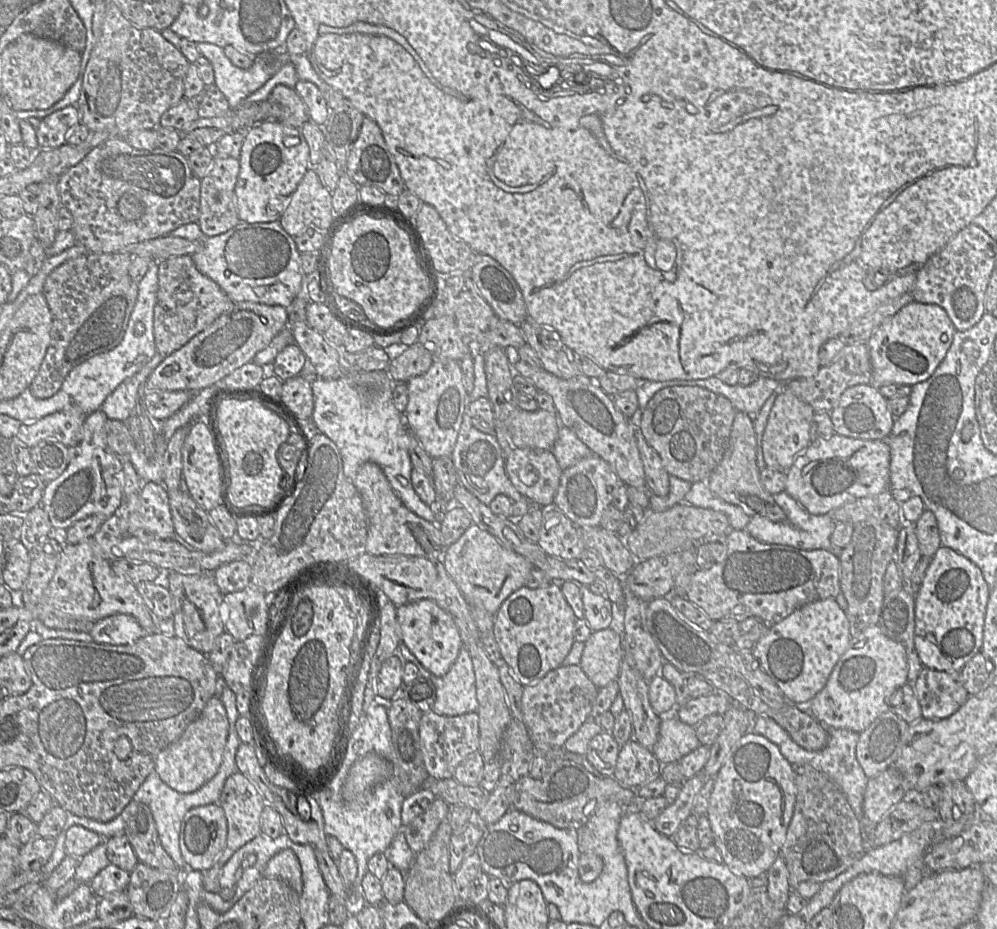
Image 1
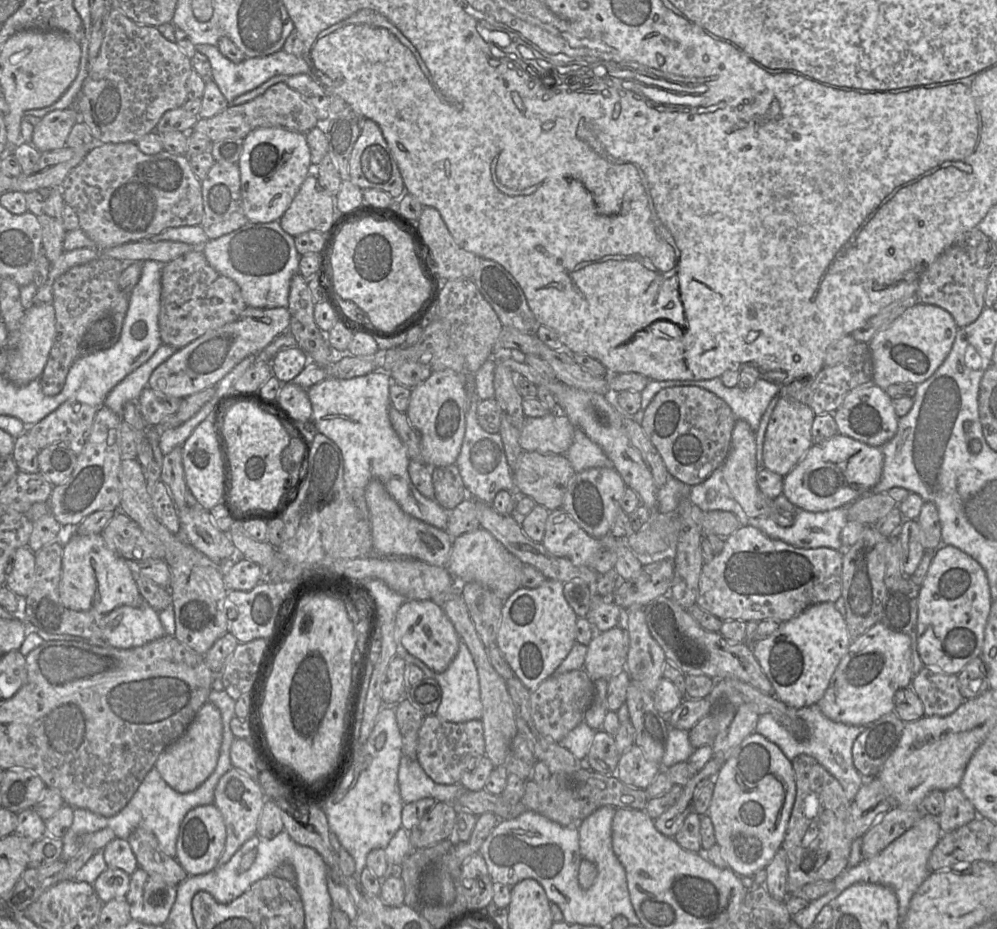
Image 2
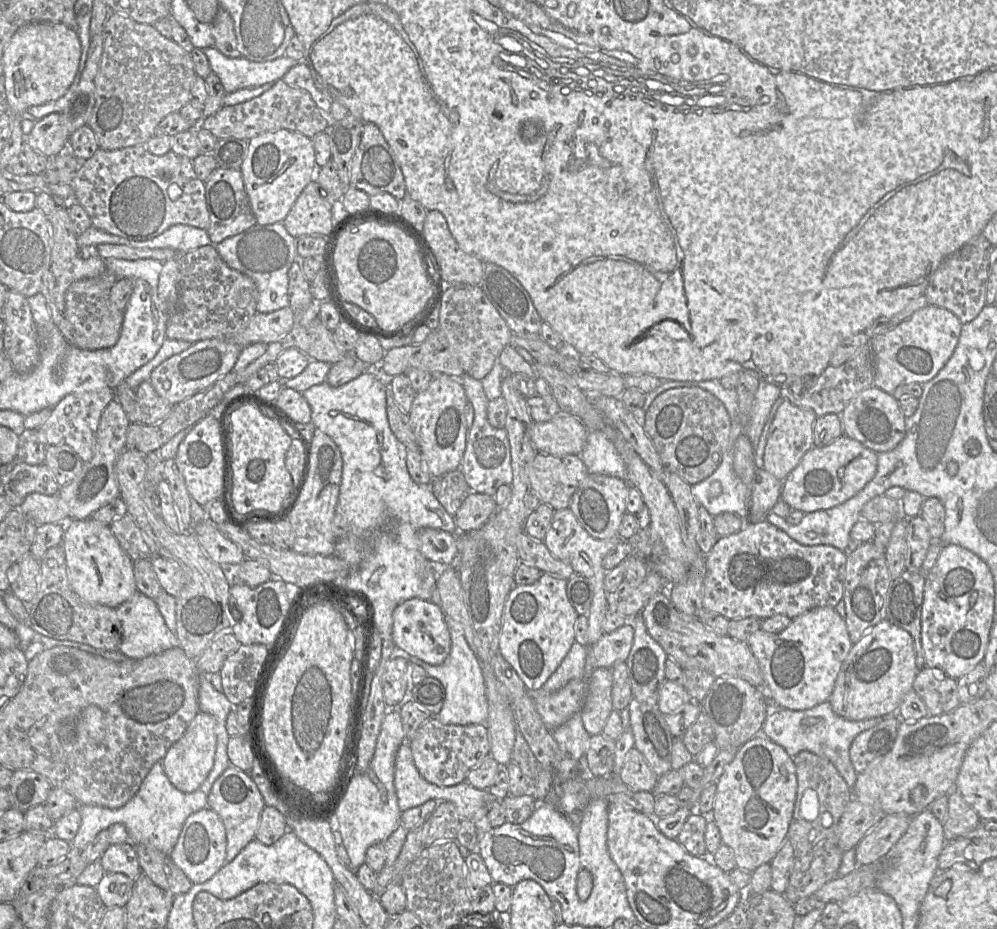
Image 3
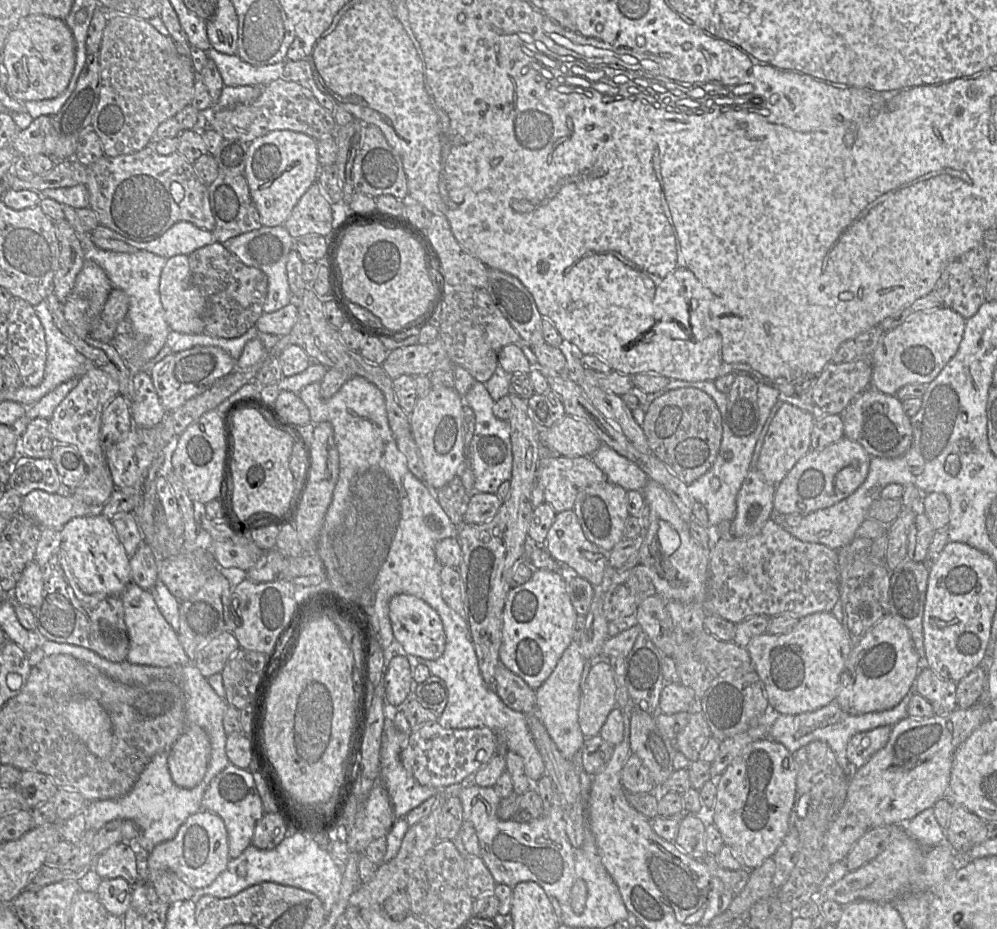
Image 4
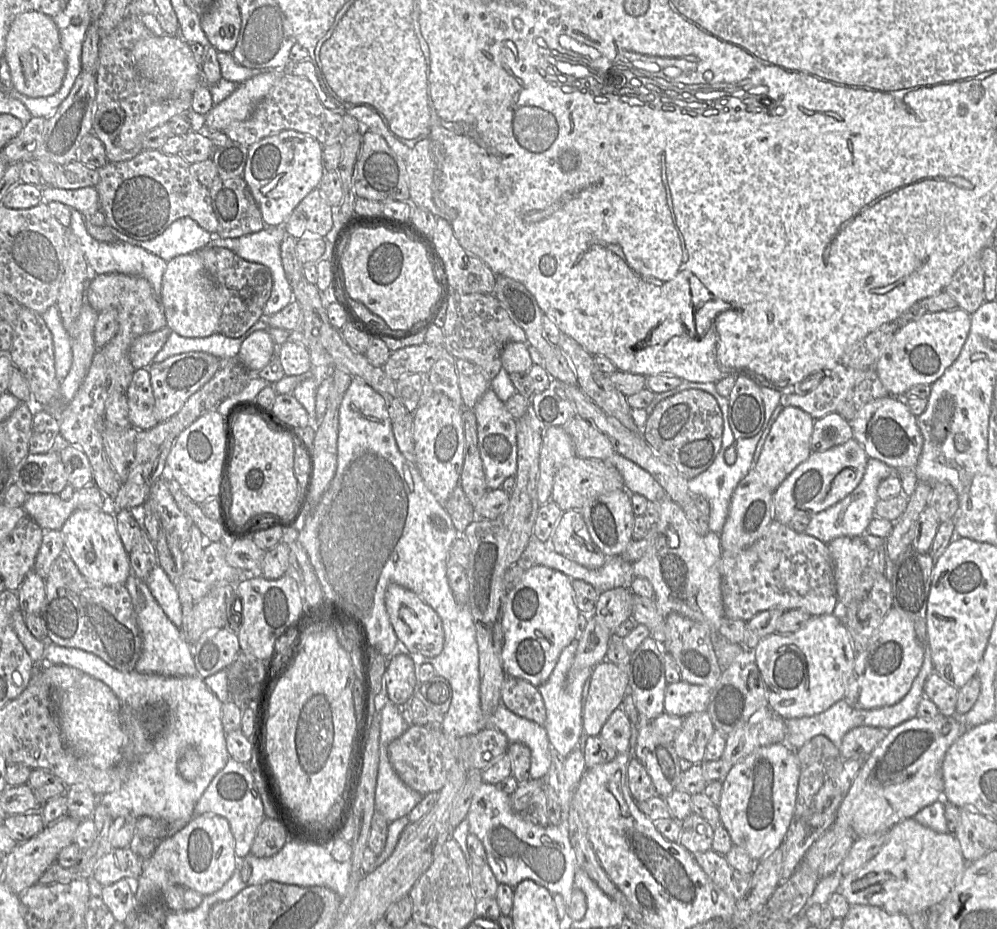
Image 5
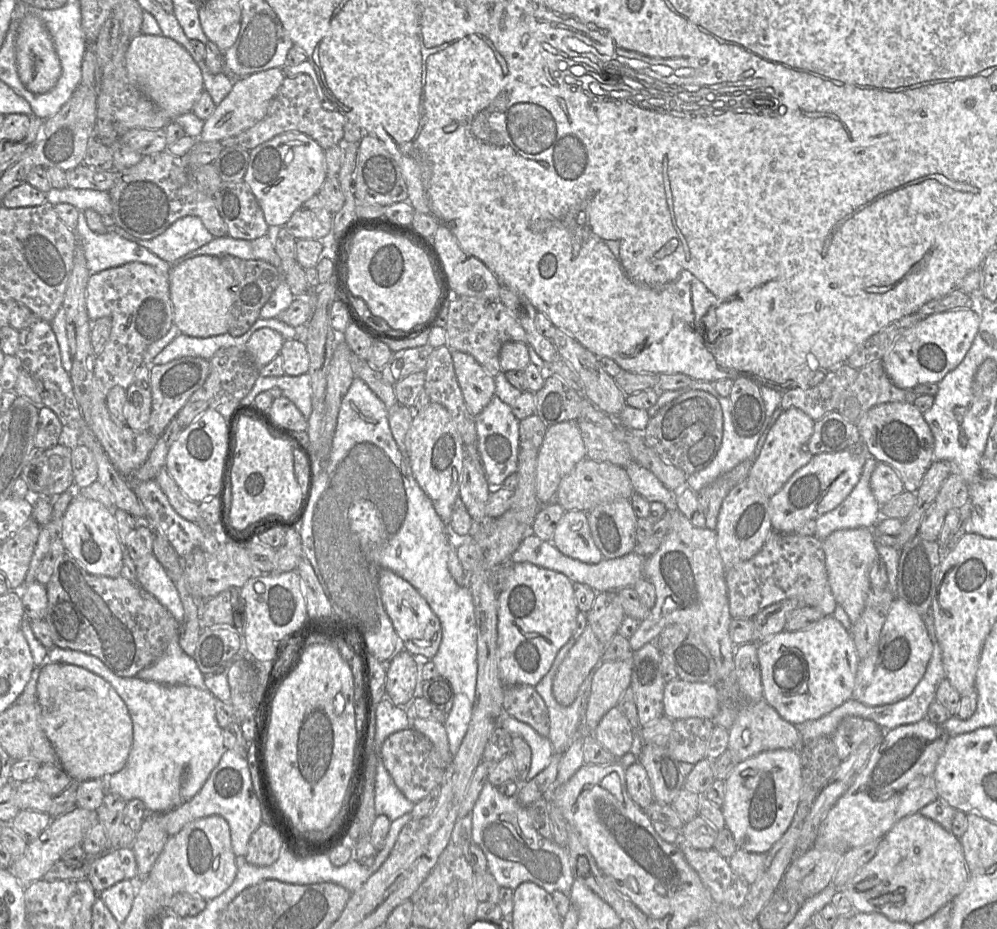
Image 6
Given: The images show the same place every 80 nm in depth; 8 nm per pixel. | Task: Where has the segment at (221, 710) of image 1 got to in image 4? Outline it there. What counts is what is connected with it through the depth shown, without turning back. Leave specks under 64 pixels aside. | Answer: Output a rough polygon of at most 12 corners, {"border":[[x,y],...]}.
{"border":[[187,725],[168,755],[173,782],[196,787],[210,753],[206,732]]}

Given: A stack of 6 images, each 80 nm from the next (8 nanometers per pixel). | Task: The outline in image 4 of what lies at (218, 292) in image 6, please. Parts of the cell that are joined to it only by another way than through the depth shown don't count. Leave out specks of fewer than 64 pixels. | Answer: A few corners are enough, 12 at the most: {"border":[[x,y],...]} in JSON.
{"border":[[188,255],[167,259],[159,294],[170,331],[204,333]]}

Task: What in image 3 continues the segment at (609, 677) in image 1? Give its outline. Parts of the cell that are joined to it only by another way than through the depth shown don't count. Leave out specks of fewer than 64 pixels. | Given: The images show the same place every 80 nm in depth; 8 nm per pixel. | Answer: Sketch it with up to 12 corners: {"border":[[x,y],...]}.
{"border":[[630,624],[588,647],[593,669],[625,662],[634,639]]}

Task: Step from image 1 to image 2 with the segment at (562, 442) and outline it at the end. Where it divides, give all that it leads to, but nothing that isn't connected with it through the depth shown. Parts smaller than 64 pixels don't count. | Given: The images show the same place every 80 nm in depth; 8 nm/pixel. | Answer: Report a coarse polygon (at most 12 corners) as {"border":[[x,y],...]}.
{"border":[[575,428],[564,455],[576,473],[613,468],[604,451]]}

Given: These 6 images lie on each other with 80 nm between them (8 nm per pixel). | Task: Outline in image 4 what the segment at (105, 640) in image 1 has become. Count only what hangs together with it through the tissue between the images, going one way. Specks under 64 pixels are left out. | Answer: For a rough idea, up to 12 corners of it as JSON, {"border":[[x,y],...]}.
{"border":[[150,591],[120,597],[129,663],[193,663]]}

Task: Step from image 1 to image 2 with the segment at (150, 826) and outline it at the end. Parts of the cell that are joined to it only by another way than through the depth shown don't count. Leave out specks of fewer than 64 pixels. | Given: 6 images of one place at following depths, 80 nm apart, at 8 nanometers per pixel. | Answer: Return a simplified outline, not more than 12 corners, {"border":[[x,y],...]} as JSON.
{"border":[[136,828],[128,837],[140,868],[178,885],[188,874]]}

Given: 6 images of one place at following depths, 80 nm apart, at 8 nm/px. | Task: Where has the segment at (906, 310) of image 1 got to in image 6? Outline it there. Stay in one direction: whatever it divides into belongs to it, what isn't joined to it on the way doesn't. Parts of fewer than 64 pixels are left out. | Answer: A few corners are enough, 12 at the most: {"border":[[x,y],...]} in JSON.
{"border":[[980,311],[931,314],[882,357],[899,388],[938,384],[972,346]]}

